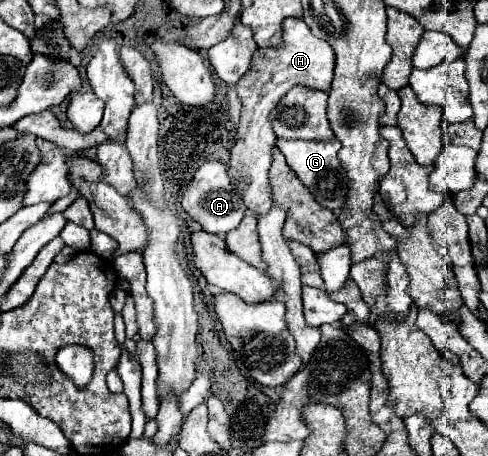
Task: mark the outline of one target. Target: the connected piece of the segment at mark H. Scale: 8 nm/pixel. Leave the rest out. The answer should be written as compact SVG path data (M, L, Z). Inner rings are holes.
M287 18L283 22L283 42L277 48L257 48L251 60L251 68L241 76L235 84L239 90L239 98L243 102L243 114L239 118L239 130L235 138L235 146L231 148L229 160L229 178L235 190L241 194L247 210L257 216L267 214L271 210L271 190L269 190L269 166L271 166L271 150L275 146L275 132L269 122L269 112L277 106L283 94L297 84L329 90L333 80L335 52L327 42L313 36L309 26L301 18Z

